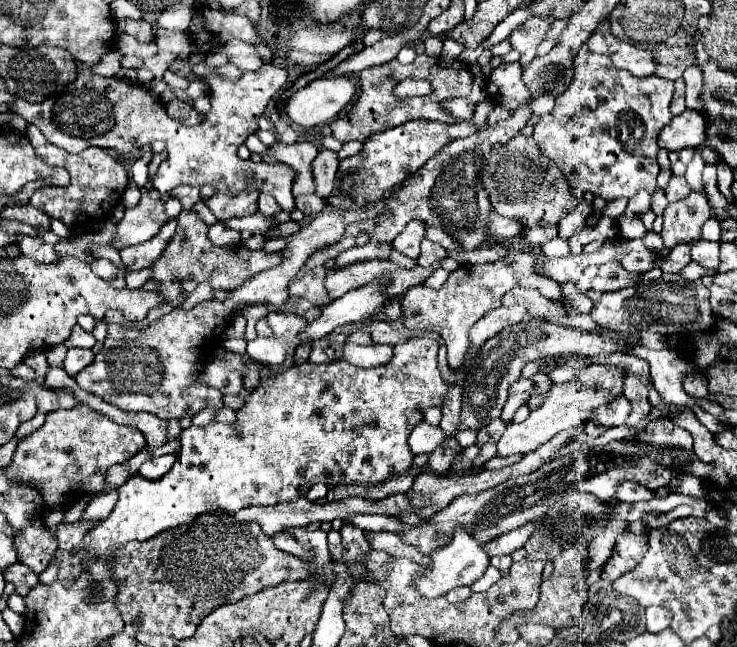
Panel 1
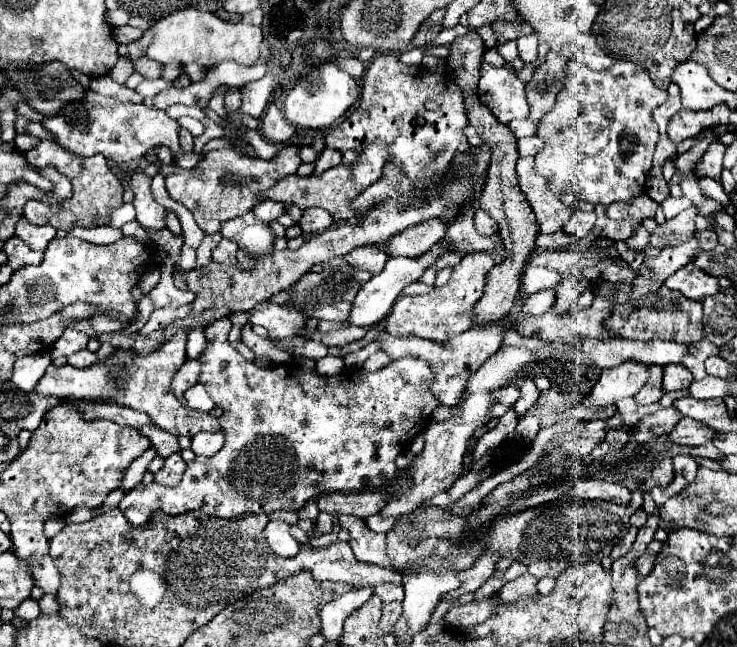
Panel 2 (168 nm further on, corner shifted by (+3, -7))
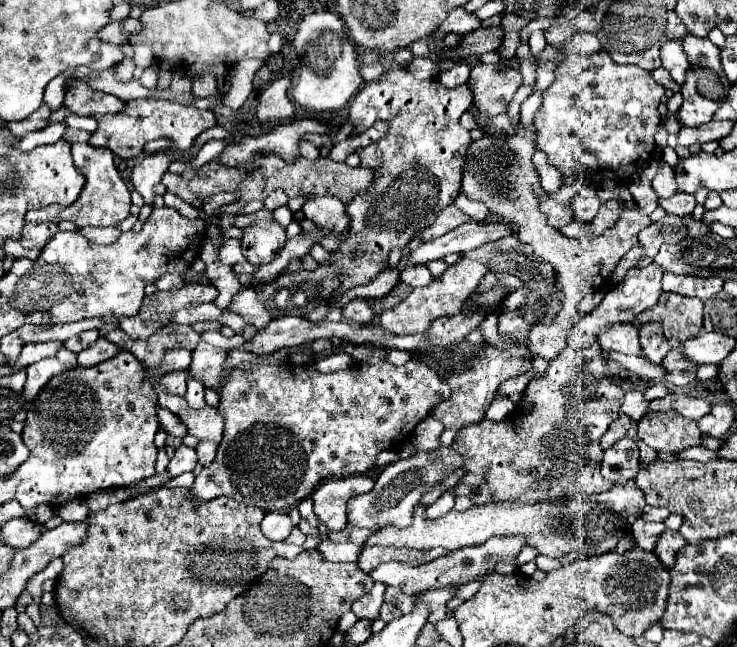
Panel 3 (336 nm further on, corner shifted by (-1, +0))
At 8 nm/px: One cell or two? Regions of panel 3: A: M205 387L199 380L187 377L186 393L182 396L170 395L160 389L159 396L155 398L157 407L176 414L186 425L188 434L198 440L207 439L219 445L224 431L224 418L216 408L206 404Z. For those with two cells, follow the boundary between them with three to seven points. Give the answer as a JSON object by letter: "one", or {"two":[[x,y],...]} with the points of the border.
{"A":{"two":[[182,395],[192,408],[206,406]]}}

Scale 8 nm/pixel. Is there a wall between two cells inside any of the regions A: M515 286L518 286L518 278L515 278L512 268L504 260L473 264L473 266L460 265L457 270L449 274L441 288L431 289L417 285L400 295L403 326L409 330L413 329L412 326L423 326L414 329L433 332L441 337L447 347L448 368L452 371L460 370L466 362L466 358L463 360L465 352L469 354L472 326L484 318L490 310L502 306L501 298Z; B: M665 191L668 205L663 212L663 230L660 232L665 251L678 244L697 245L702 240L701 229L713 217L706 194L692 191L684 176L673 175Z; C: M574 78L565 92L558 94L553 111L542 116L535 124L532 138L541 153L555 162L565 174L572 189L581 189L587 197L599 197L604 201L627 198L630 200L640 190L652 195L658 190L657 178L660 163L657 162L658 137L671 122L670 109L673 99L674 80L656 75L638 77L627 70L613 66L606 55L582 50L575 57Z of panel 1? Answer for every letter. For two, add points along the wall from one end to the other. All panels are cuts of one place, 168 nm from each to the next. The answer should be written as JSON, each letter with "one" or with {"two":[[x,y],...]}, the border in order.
{"A":"one","B":{"two":[[692,191],[686,197],[668,203]]},"C":"one"}

